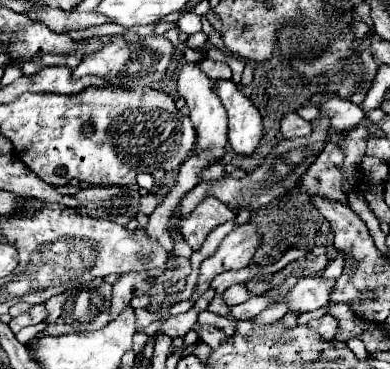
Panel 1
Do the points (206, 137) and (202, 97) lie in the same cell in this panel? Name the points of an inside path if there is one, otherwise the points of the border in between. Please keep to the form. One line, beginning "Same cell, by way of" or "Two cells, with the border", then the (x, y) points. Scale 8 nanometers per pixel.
Same cell, by way of (207, 117)

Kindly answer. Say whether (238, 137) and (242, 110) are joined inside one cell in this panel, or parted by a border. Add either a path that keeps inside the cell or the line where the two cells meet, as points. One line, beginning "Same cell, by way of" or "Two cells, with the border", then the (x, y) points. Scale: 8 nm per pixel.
Same cell, by way of (238, 122)

